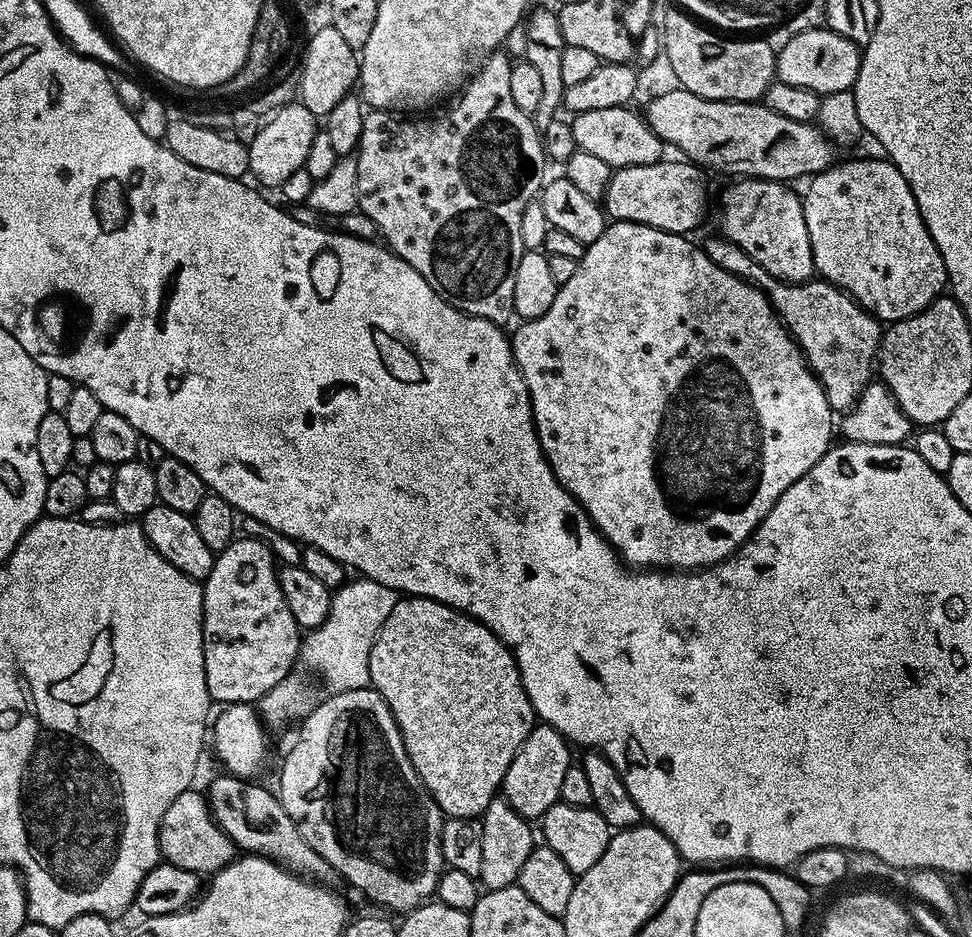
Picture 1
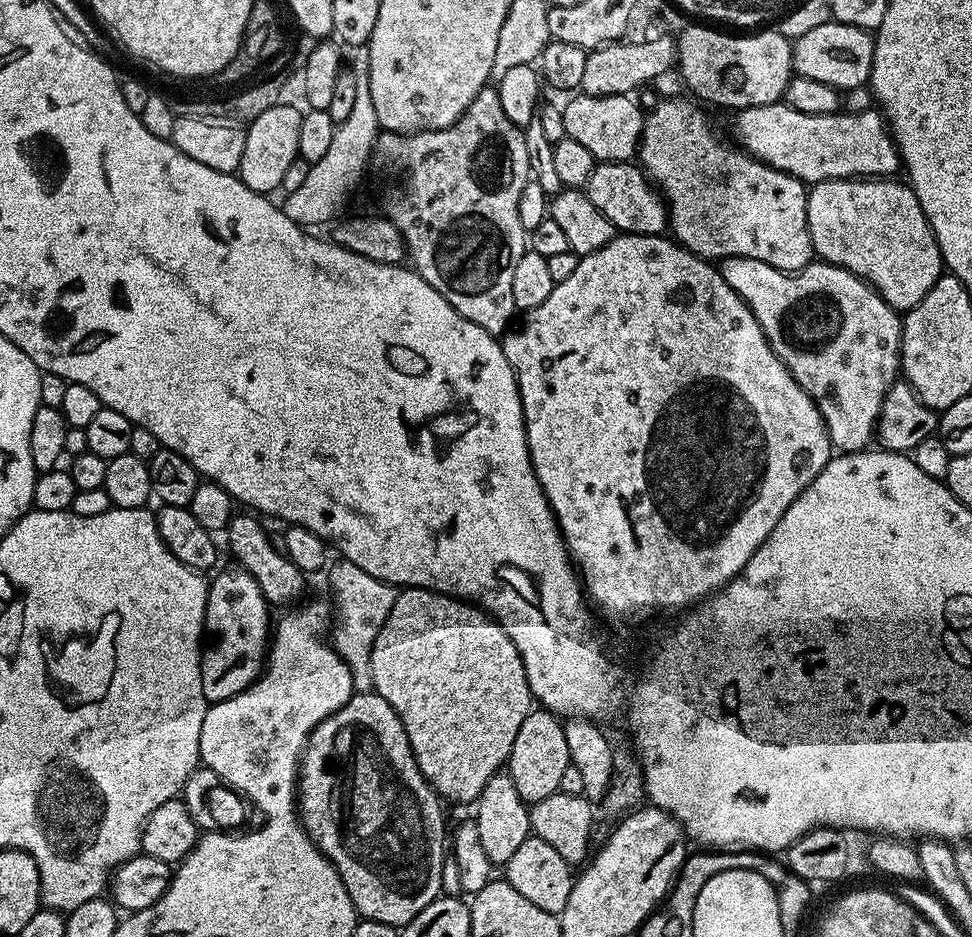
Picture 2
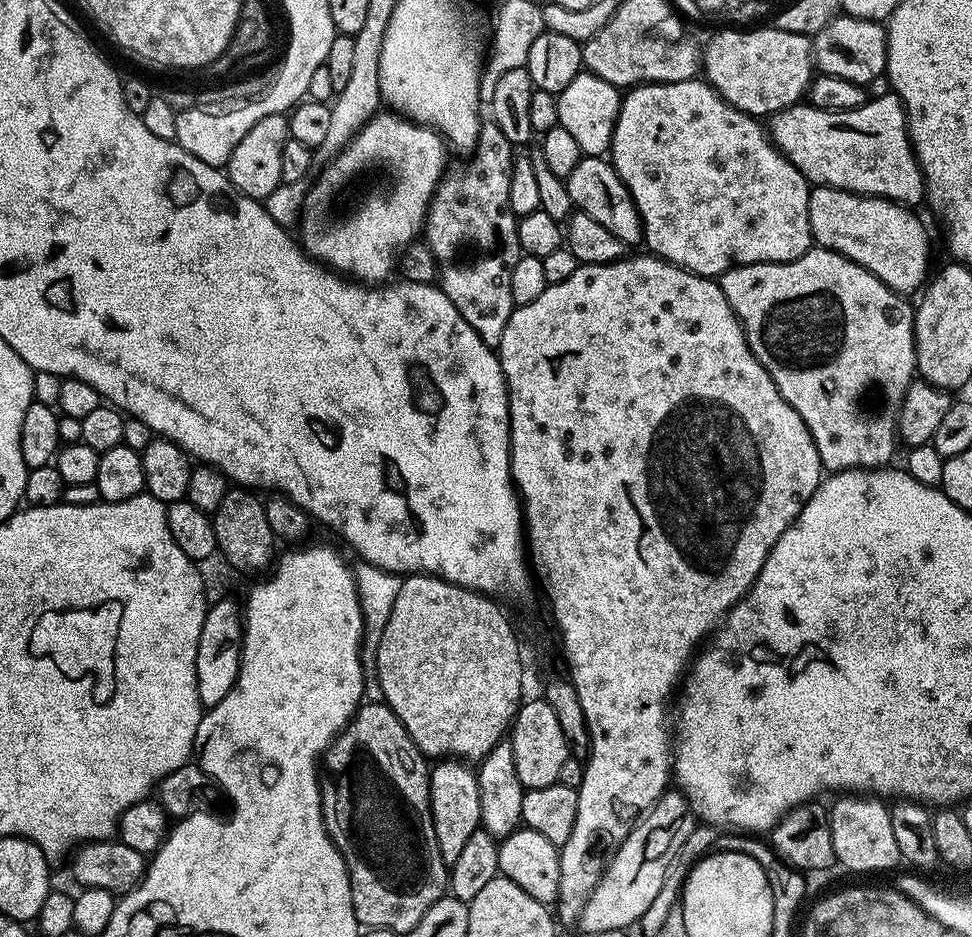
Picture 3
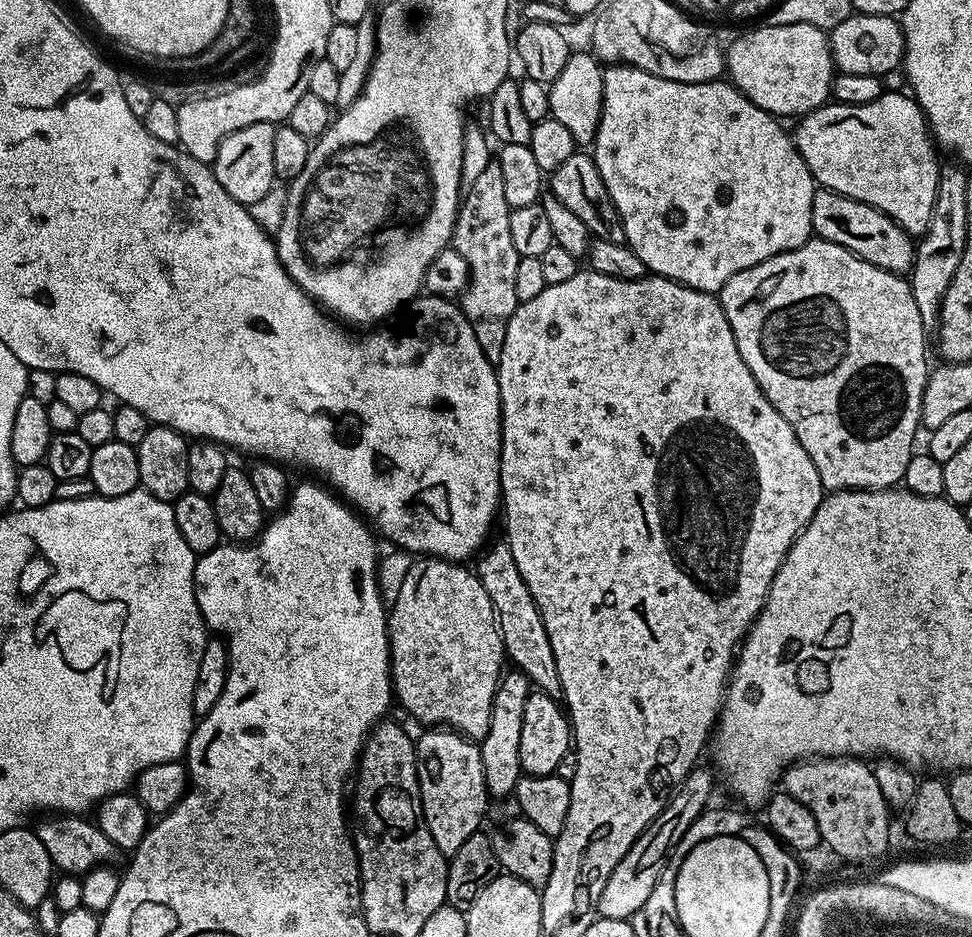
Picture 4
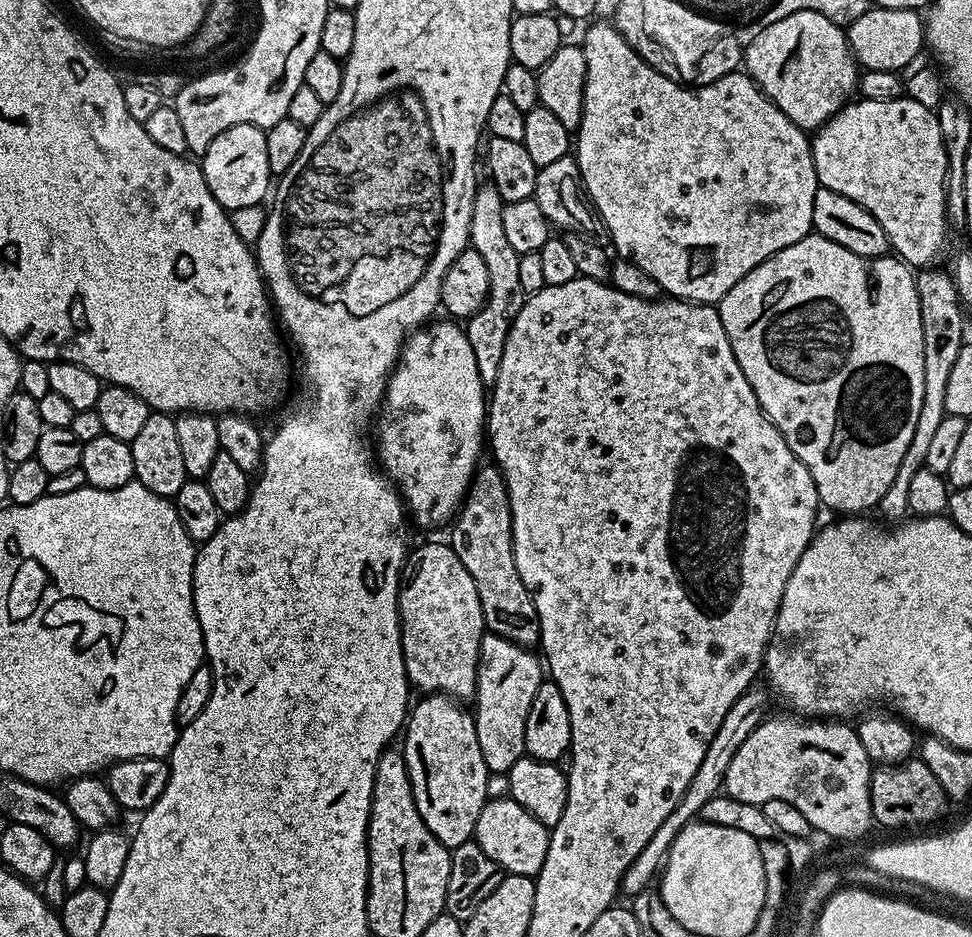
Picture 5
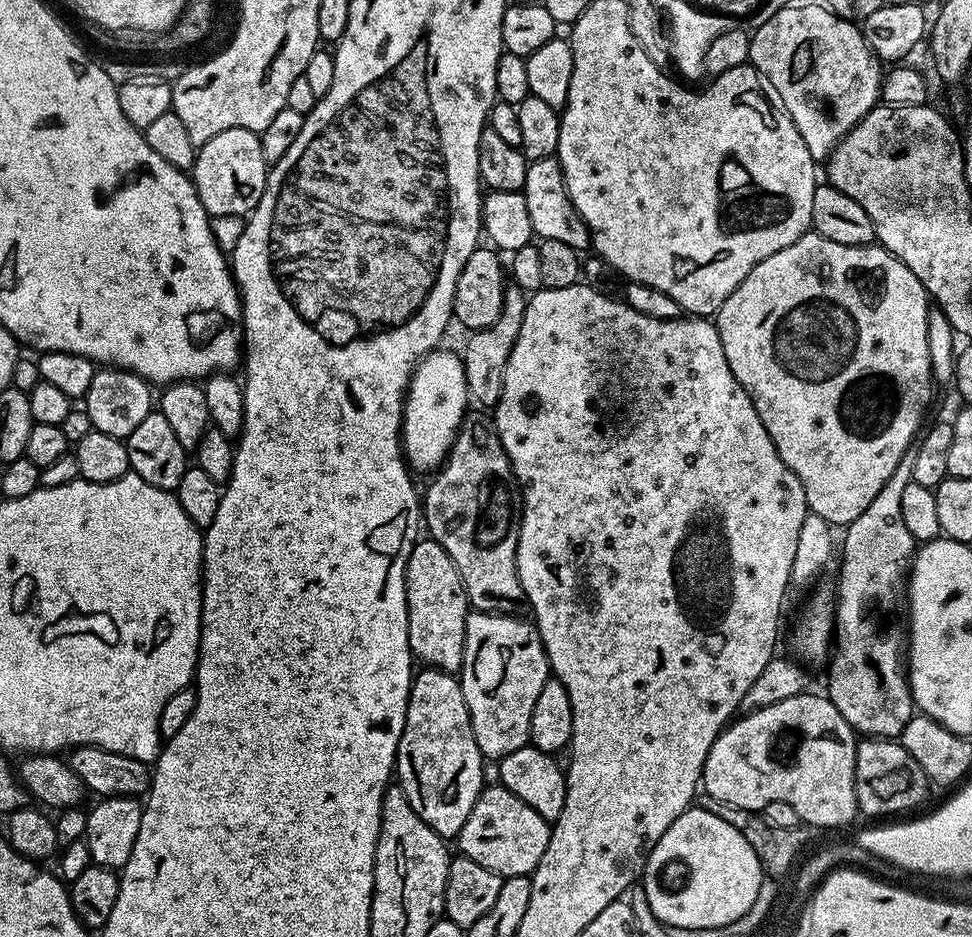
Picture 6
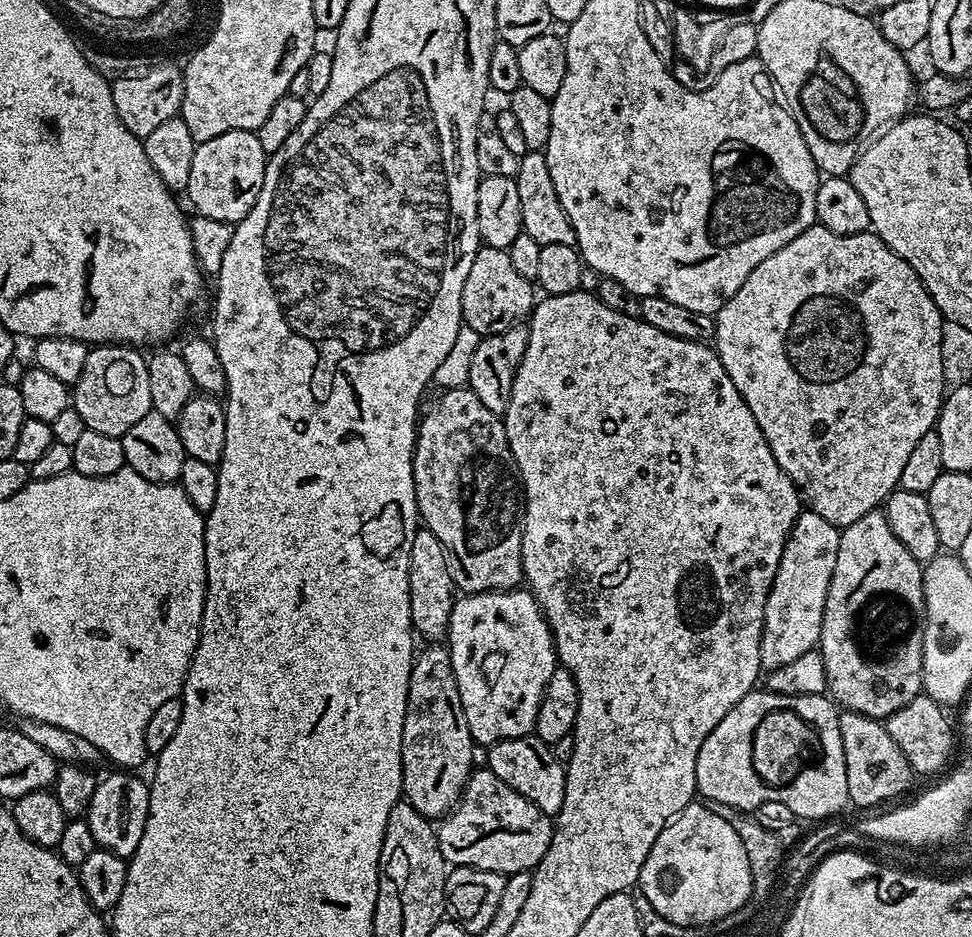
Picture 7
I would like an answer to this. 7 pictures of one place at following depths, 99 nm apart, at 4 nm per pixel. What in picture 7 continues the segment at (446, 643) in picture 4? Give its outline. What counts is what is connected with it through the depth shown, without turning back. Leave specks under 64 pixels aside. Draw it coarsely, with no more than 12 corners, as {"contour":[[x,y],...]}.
{"contour":[[420,526],[410,546],[412,627],[447,637],[458,589],[448,553]]}

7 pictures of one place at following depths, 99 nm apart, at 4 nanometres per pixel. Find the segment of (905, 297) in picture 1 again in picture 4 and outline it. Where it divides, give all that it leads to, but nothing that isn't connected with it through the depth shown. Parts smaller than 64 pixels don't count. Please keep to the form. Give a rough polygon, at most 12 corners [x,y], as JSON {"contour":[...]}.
{"contour":[[818,190],[812,231],[907,273],[913,237],[874,206]]}

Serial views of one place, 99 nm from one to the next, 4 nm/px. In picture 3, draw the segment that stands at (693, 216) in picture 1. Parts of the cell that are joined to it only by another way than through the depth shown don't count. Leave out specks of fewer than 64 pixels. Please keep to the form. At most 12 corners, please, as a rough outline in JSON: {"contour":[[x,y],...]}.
{"contour":[[581,155],[566,183],[573,209],[626,246],[644,227],[604,156]]}

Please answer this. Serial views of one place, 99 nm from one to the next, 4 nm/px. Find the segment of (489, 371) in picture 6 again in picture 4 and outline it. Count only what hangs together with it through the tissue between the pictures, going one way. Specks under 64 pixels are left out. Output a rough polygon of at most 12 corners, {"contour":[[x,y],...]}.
{"contour":[[502,166],[463,193],[458,304],[494,366],[517,306]]}

